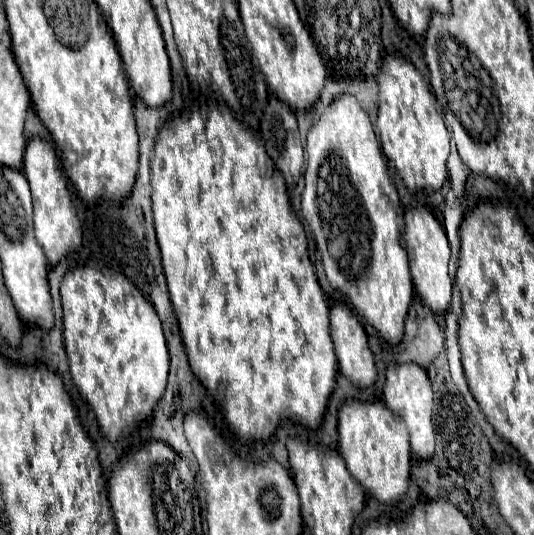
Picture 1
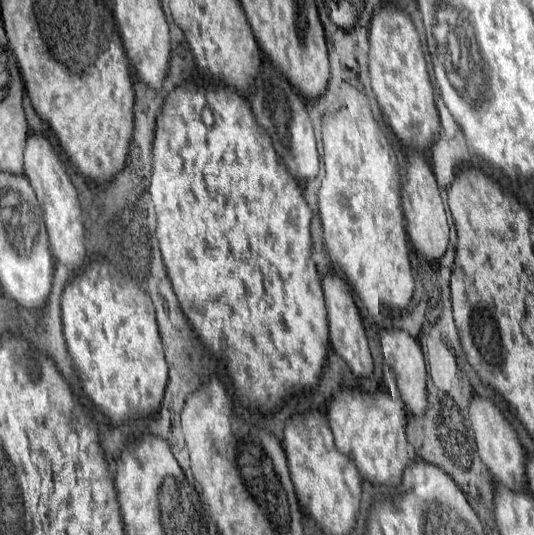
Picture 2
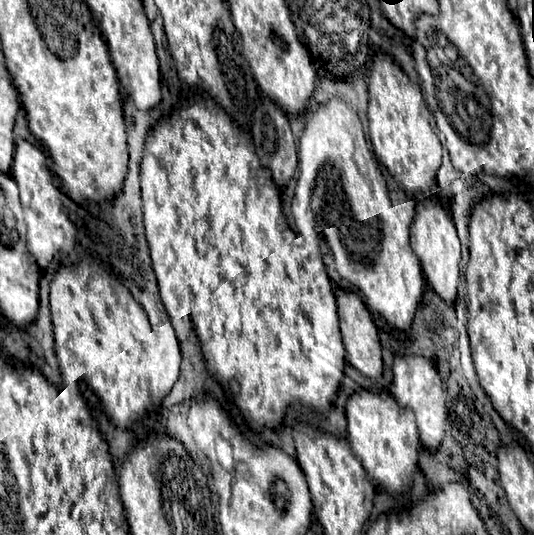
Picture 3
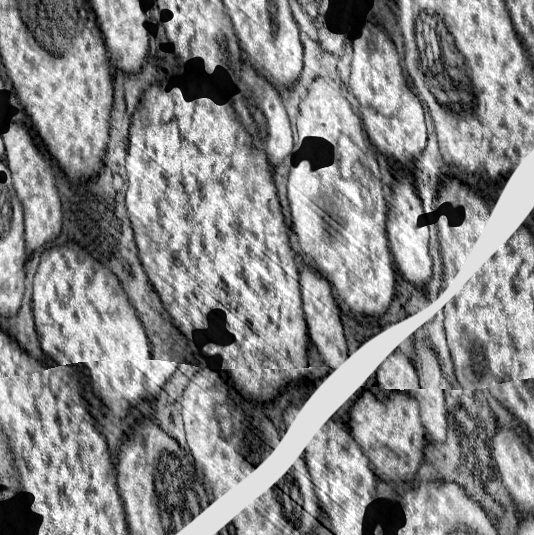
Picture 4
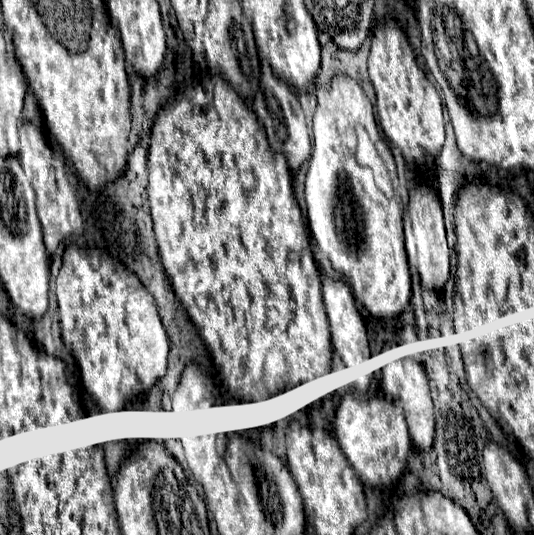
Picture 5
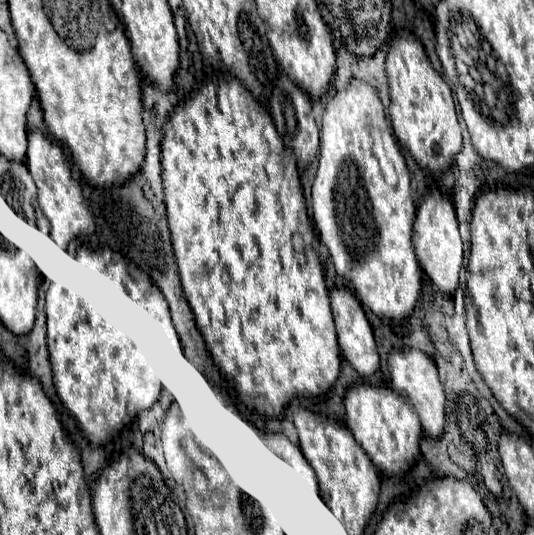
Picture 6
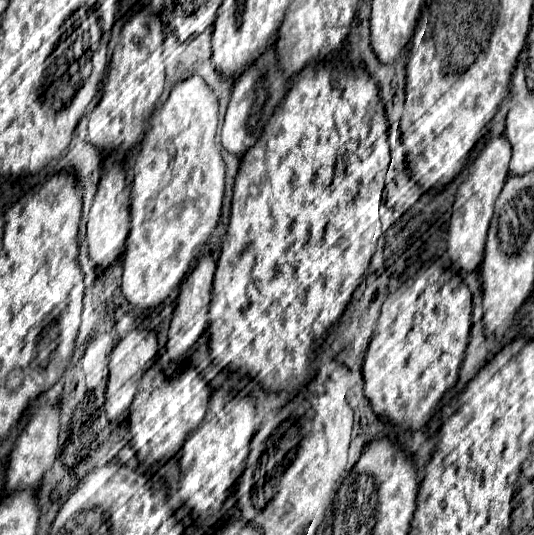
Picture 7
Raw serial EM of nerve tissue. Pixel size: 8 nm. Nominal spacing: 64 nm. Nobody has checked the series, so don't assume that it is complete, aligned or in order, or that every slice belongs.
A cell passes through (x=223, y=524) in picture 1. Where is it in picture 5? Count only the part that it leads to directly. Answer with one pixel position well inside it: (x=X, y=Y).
(x=259, y=511)

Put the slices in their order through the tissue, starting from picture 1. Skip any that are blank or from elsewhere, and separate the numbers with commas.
1, 3, 6, 5, 4, 7, 2

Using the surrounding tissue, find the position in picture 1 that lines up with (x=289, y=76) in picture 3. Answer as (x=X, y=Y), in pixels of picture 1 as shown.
(x=298, y=71)

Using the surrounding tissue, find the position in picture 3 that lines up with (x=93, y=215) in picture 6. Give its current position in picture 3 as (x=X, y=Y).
(x=75, y=228)

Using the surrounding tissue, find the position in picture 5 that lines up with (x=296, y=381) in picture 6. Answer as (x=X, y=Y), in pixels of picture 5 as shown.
(x=285, y=378)

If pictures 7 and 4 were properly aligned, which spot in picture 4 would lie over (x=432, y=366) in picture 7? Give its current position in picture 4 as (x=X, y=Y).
(x=70, y=340)

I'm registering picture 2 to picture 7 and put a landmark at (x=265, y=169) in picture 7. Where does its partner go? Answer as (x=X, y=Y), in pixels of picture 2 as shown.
(x=274, y=195)

